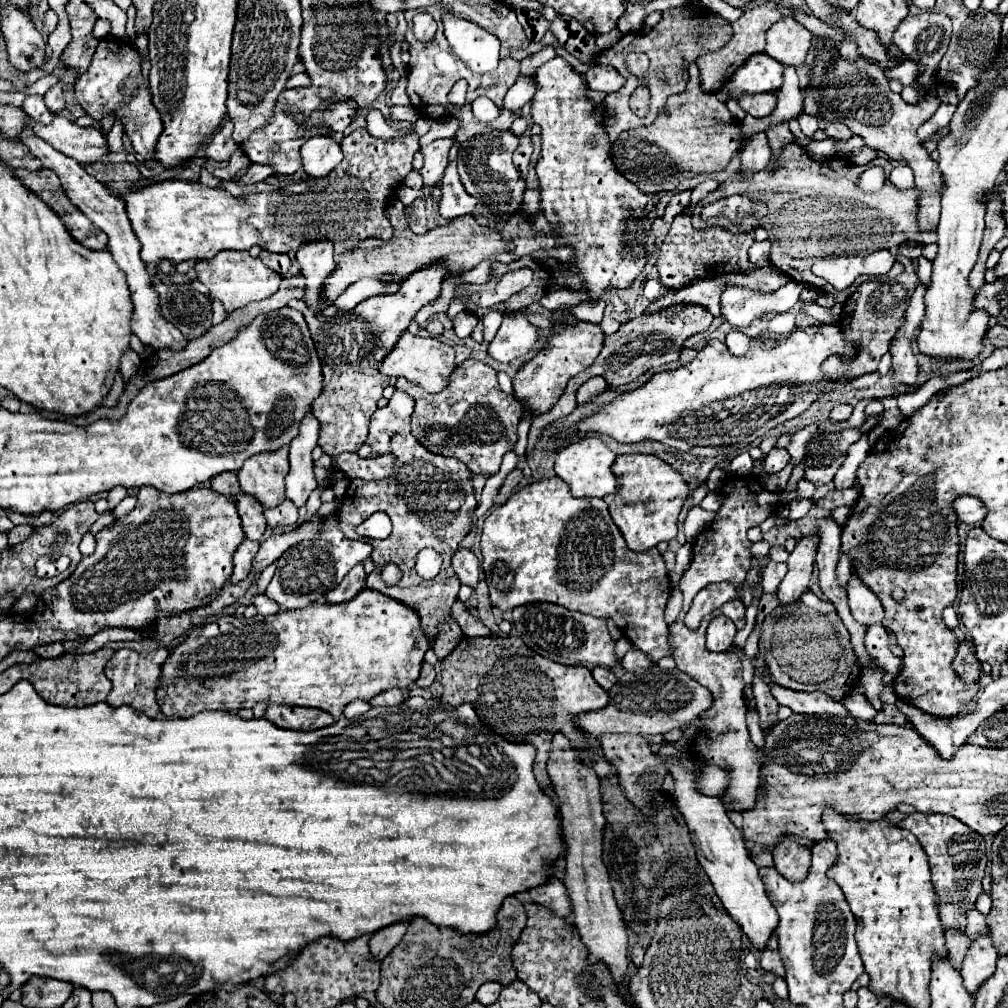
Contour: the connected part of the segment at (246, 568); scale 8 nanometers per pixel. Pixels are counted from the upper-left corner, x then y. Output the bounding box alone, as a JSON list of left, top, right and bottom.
[232,541,260,583]

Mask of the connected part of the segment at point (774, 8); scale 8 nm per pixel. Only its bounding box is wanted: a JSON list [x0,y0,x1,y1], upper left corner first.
[696,1,782,93]

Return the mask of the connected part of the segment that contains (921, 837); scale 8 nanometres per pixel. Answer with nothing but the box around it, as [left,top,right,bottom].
[896,813,986,931]

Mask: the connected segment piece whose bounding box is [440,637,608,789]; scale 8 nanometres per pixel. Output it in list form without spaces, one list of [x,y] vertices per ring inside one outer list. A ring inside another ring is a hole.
[[[466,637],[462,643],[440,663],[442,669],[442,701],[450,705],[460,705],[464,701],[472,703],[480,721],[490,727],[494,733],[502,735],[508,741],[514,743],[530,743],[536,747],[536,763],[534,763],[534,775],[536,781],[540,783],[542,789],[550,787],[550,779],[546,773],[546,761],[548,761],[548,751],[550,751],[550,741],[554,733],[564,733],[570,743],[578,749],[586,743],[586,733],[580,731],[574,725],[576,715],[584,711],[596,711],[608,705],[608,693],[594,681],[592,673],[582,667],[582,665],[560,665],[556,661],[544,659],[542,655],[534,653],[524,645],[522,639],[518,637]]]

